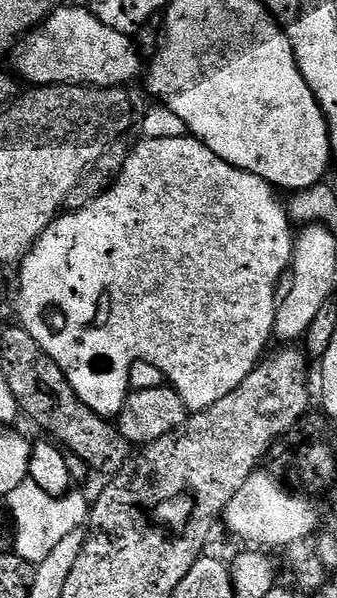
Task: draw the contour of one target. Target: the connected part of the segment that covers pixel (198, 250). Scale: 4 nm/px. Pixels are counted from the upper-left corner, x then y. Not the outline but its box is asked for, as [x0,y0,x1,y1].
[18,134,296,418]

